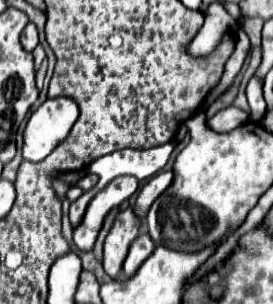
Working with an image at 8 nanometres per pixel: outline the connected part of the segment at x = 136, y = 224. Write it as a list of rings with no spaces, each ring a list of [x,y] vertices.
[[[122,209],[116,219],[114,225],[110,229],[110,233],[104,239],[104,257],[102,257],[102,267],[104,271],[116,279],[122,271],[122,263],[128,255],[128,247],[130,243],[140,235],[140,221],[134,217],[132,209]]]

